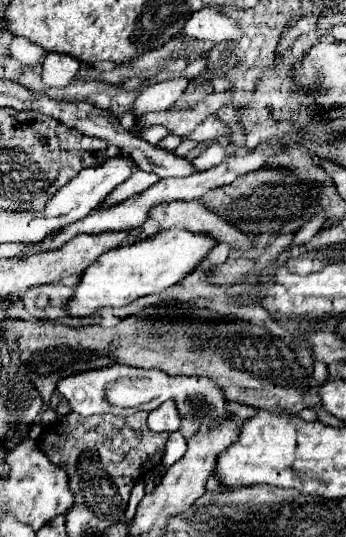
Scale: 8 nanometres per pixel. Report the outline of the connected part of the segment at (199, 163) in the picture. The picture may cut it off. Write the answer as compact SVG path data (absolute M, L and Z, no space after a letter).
M212 144L212 146L206 148L198 158L192 160L192 166L194 166L196 170L206 170L206 168L212 168L212 166L220 164L220 162L224 160L224 156L226 156L224 148L222 148L220 144Z

